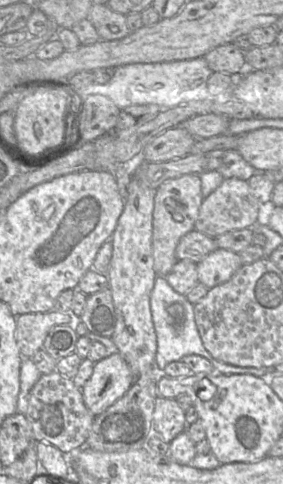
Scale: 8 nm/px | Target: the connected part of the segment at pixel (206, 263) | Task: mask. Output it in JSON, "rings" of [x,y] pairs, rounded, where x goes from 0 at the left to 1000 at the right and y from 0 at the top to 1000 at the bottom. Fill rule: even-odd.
{"rings":[[[763,514],[696,543],[703,583],[746,597],[802,583],[855,550],[841,523]]]}

